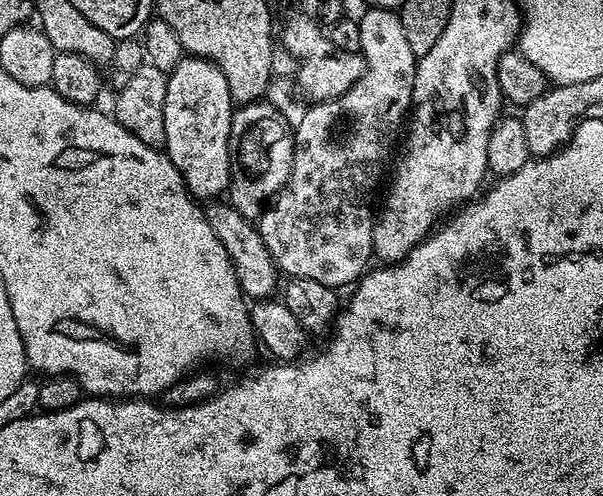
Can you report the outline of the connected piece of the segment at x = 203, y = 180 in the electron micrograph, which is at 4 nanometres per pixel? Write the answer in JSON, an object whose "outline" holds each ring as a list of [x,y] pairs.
{"outline":[[[184,56],[182,61],[177,63],[175,69],[167,74],[167,90],[165,91],[165,152],[173,163],[173,167],[177,167],[177,171],[181,171],[181,179],[187,184],[187,189],[191,192],[191,196],[196,199],[202,199],[202,197],[219,199],[231,188],[231,148],[229,147],[229,139],[231,138],[232,112],[233,102],[229,91],[229,83],[225,83],[225,75],[221,75],[219,68],[207,60],[206,57]]]}

